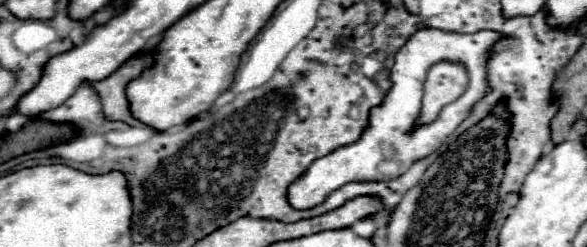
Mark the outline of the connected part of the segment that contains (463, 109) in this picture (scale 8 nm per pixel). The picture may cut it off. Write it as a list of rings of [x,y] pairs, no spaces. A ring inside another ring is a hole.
[[[417,29],[395,55],[395,63],[391,67],[393,87],[387,93],[385,103],[379,109],[375,109],[369,129],[357,143],[339,147],[333,153],[313,161],[313,165],[287,187],[289,205],[293,209],[311,209],[323,203],[333,191],[347,183],[399,179],[415,161],[439,151],[439,147],[447,143],[449,135],[459,127],[459,123],[469,117],[473,105],[491,93],[491,85],[487,79],[487,61],[491,57],[491,47],[501,37],[503,33],[499,31],[453,33],[441,29]],[[439,61],[465,63],[469,71],[469,87],[465,89],[465,95],[461,95],[457,101],[453,101],[449,107],[441,111],[435,123],[429,123],[429,127],[419,127],[411,133],[417,113],[421,111],[421,91],[425,75],[429,67]]]

